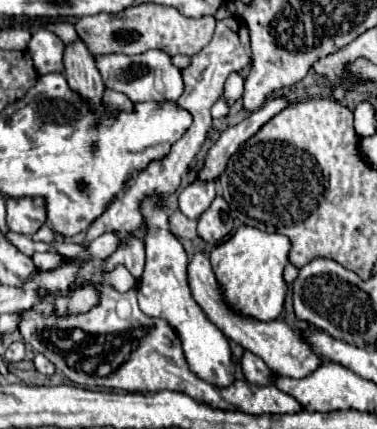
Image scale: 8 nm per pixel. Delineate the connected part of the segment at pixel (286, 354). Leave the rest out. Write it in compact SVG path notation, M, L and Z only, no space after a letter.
M195 253L189 259L187 279L189 279L193 299L205 311L209 321L213 325L217 325L229 339L239 343L243 349L247 349L247 351L255 353L257 357L261 357L275 375L303 379L303 377L309 377L313 371L317 371L317 367L321 367L325 363L325 359L309 347L307 339L297 329L289 327L287 323L283 323L279 319L275 319L275 321L257 321L257 319L249 319L245 315L239 315L237 311L229 309L221 299L221 289L215 281L215 275L213 275L213 269L211 269L211 263L209 263L207 255Z

